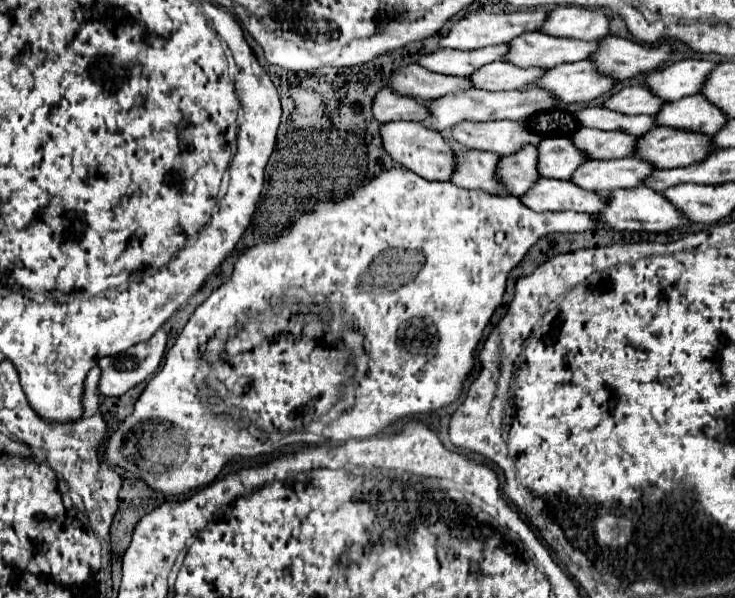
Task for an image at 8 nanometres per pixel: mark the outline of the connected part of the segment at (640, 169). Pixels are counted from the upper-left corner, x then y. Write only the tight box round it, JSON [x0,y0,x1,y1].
[570,157,654,193]

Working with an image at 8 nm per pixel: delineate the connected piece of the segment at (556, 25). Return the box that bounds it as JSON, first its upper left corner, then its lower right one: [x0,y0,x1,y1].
[540,7,608,41]

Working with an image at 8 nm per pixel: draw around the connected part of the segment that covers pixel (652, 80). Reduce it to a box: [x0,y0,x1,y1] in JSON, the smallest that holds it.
[642,59,714,101]

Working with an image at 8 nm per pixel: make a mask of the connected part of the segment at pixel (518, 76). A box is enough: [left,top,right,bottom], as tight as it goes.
[468,61,544,91]

